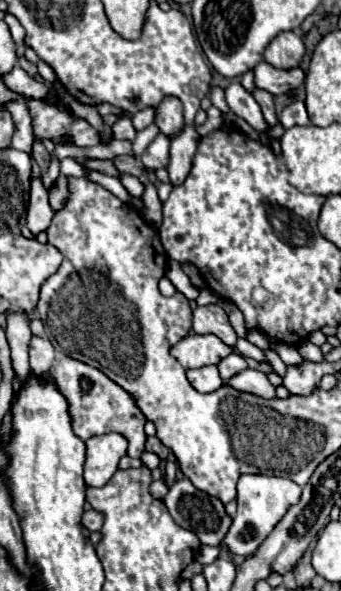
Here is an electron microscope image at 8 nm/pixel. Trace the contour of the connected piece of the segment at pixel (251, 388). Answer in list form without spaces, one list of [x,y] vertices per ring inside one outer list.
[[[245,369],[241,373],[237,373],[233,379],[229,379],[225,385],[243,391],[243,393],[251,393],[251,395],[259,395],[265,399],[273,399],[275,397],[275,387],[269,383],[267,375],[255,369]]]

